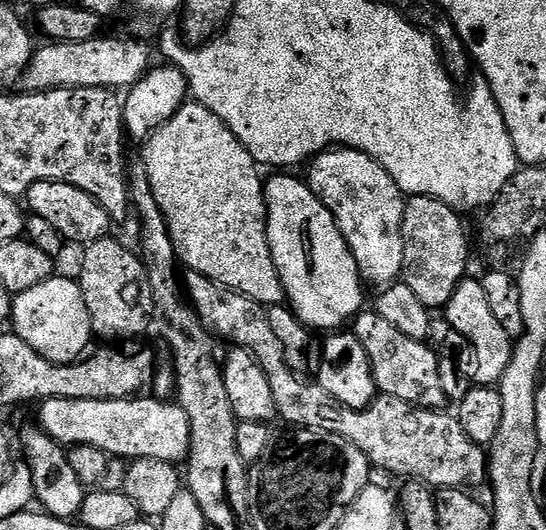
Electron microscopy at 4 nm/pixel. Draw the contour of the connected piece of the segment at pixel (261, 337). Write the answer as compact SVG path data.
M188 271L182 279L186 288L188 302L196 311L196 316L202 321L202 325L216 336L217 340L228 342L228 345L235 345L246 349L262 365L266 377L270 381L270 393L274 393L274 405L276 414L282 420L292 423L293 428L307 429L310 431L325 431L334 433L350 445L362 449L362 453L368 459L373 468L381 467L392 475L401 475L401 480L416 479L419 483L426 483L433 489L442 487L458 487L461 489L476 489L472 487L485 486L488 478L488 456L485 448L479 447L470 437L466 437L466 429L462 429L459 418L455 414L447 415L447 410L433 409L430 407L416 407L412 403L402 401L398 397L377 394L376 400L369 407L362 409L350 409L342 405L326 389L322 389L319 383L300 379L297 372L288 366L284 360L284 350L274 337L274 329L270 329L270 321L265 304L254 301L249 295L238 293L221 283L215 283L210 277L206 277L197 271Z

